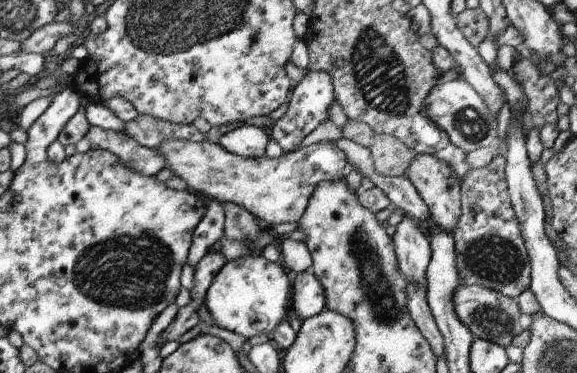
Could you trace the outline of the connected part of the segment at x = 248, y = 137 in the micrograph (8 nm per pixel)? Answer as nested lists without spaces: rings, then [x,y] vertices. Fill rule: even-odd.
[[[245,124],[220,134],[217,142],[229,152],[256,159],[265,155],[265,148],[269,140],[267,130]]]

